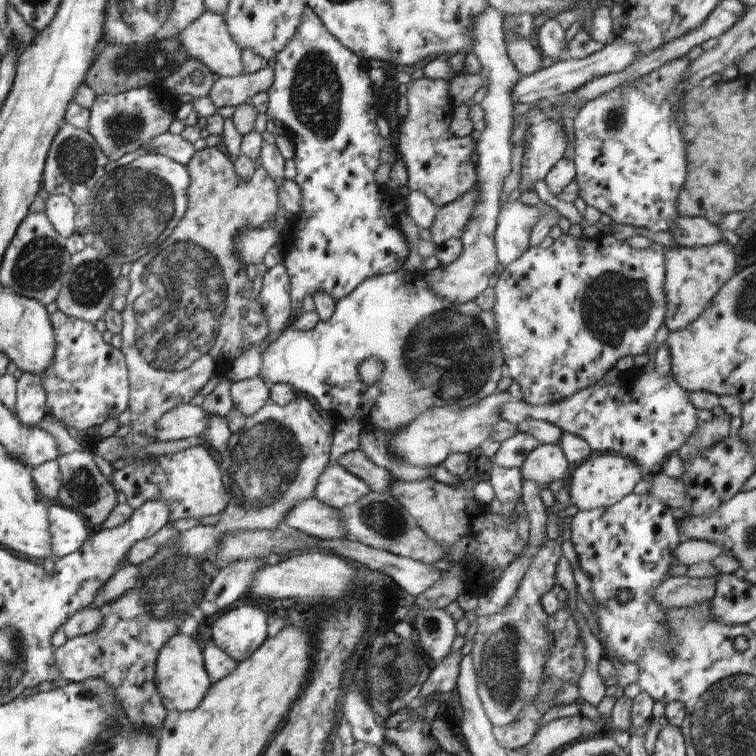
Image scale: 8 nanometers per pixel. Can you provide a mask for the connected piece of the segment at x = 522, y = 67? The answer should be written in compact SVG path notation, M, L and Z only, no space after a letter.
M516 29L503 34L506 50L510 60L514 63L516 70L521 74L531 74L542 67L542 52L532 46L529 39L520 36Z

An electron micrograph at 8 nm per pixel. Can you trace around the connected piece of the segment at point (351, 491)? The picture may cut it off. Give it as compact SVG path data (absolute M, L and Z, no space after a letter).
M330 462L316 482L314 498L340 511L359 502L369 491L366 482L344 470L338 462Z

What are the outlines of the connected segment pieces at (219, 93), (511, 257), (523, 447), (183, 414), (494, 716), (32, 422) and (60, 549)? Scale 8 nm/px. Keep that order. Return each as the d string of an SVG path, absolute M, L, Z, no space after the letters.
M264 64L254 74L235 77L220 77L214 82L209 97L217 109L242 104L251 104L252 98L260 92L267 92L274 82L273 68Z
M520 200L507 202L500 208L494 244L498 262L504 268L529 249L528 240L540 216L542 214L537 205L522 204Z
M518 432L507 438L496 451L493 464L504 468L520 468L526 457L539 445L531 434Z
M182 404L164 412L164 416L156 422L156 441L182 440L190 436L204 435L208 428L207 412L199 406Z
M545 538L506 608L494 616L477 616L477 632L472 638L470 656L480 661L476 672L476 690L494 727L512 724L520 712L532 704L544 680L544 666L554 642L546 629L549 616L543 609L541 598L545 592L557 589L555 574L563 555L562 542L561 538Z
M24 372L17 380L14 410L18 420L29 427L38 427L40 420L47 415L46 392L39 374Z
M51 504L48 524L52 536L52 556L57 559L78 550L89 539L86 521L78 511Z

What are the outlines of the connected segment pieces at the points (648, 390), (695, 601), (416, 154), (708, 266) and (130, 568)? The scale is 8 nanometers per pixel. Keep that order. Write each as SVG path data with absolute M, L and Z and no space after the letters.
M649 357L649 361L641 367L624 372L614 384L602 384L598 381L595 385L584 390L579 390L574 396L560 400L552 404L532 406L524 401L511 398L502 404L500 418L512 424L520 424L520 420L536 418L555 424L563 432L580 436L588 442L588 446L597 453L614 453L624 458L632 458L636 465L644 466L654 475L660 473L668 456L678 452L684 442L692 436L692 432L698 426L698 409L692 406L690 393L686 392L672 375L660 376L654 370L655 359Z
M667 576L652 590L652 598L666 609L694 608L712 600L716 592L716 578Z
M422 77L412 80L408 85L406 94L408 114L406 114L406 120L398 123L398 138L395 139L396 153L398 158L403 161L407 172L406 186L410 191L426 194L430 198L430 202L438 209L445 204L454 202L454 200L466 194L468 190L472 190L478 178L475 163L470 158L476 148L476 142L470 134L458 137L451 133L449 129L456 109L451 101L450 94L448 94L449 88L449 81L444 79Z
M722 240L710 246L690 248L674 245L672 248L664 248L664 264L666 264L664 292L667 302L664 324L671 332L684 330L692 324L700 313L709 307L722 285L736 272L734 250Z
M125 563L118 572L112 576L104 588L96 594L94 602L90 604L90 608L100 609L104 604L115 601L118 597L121 597L124 593L127 593L134 588L136 580L138 580L138 574L140 574L140 568L138 565L130 565Z

